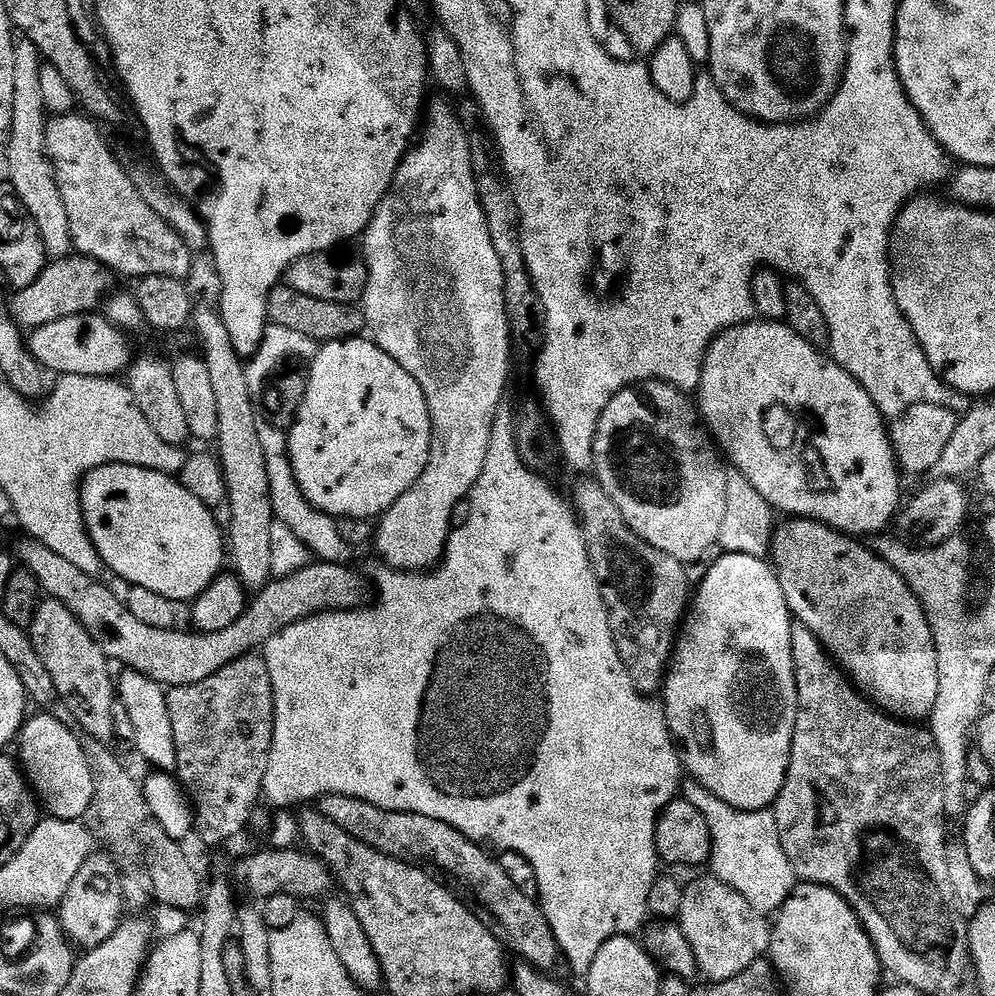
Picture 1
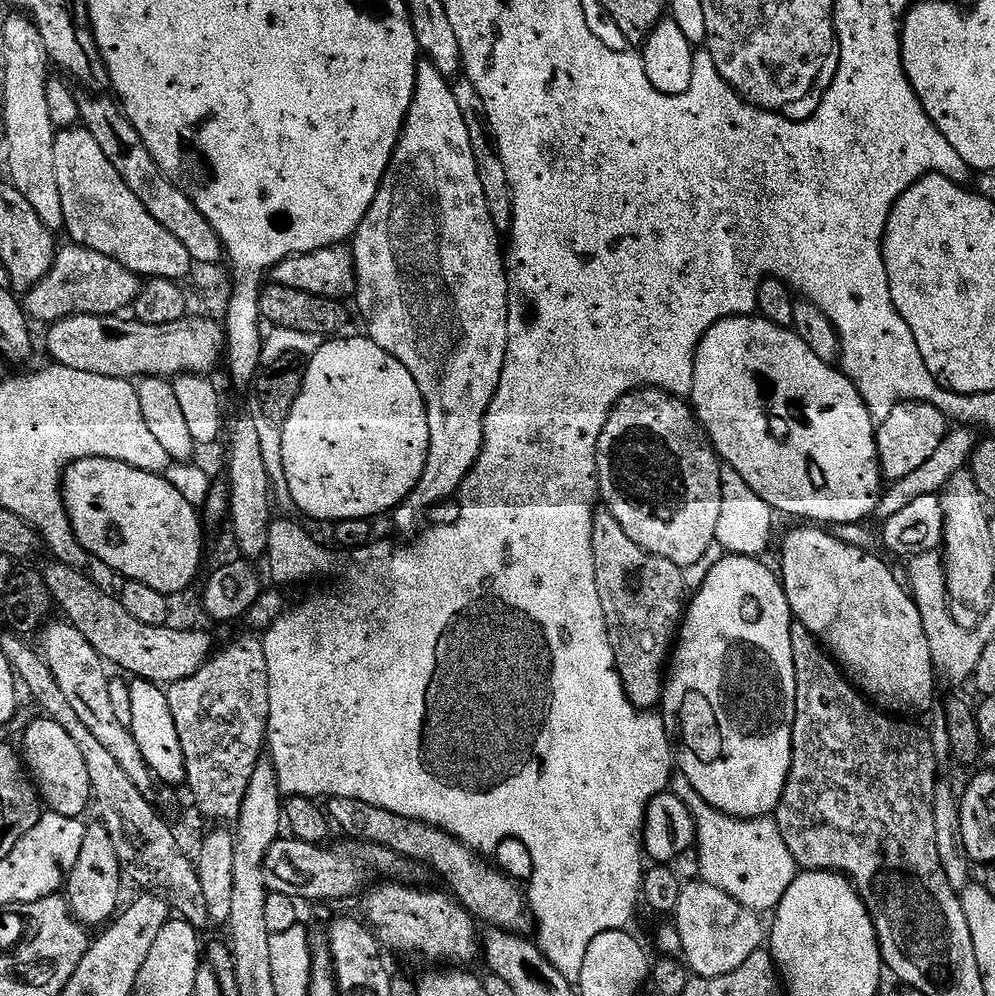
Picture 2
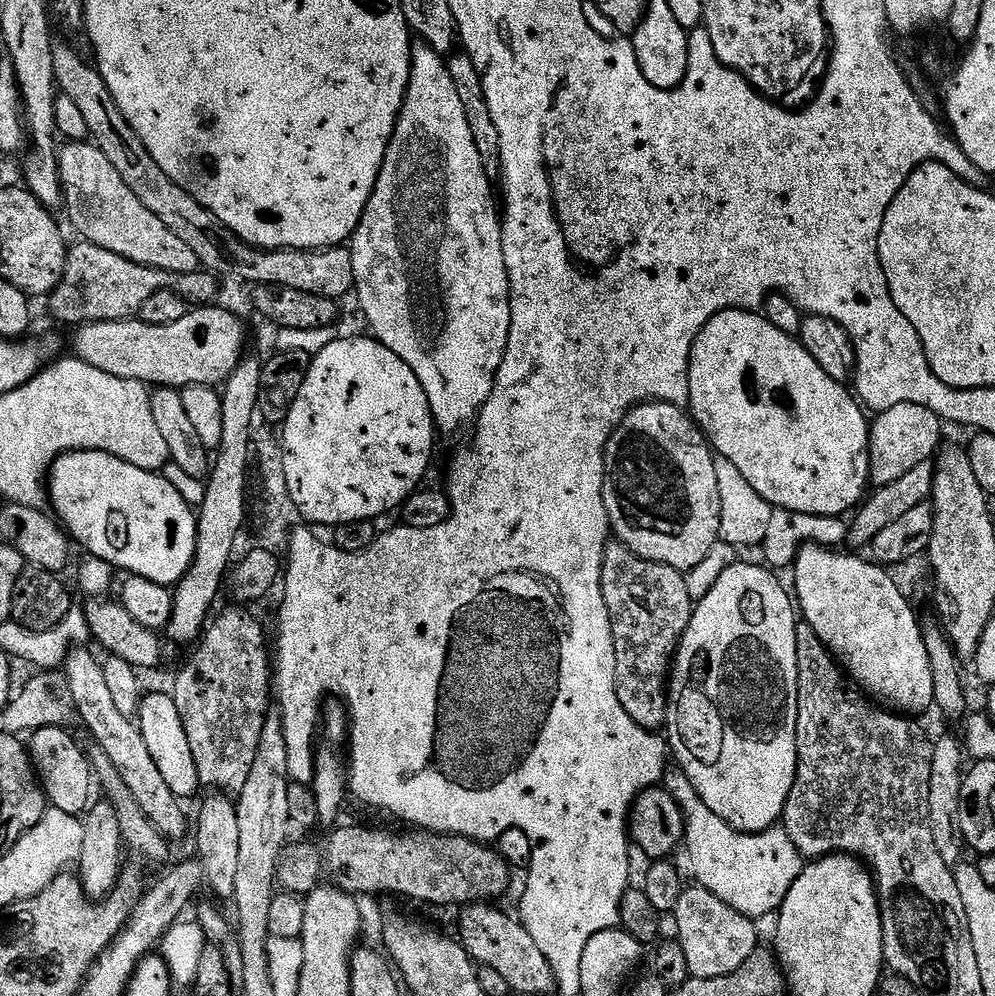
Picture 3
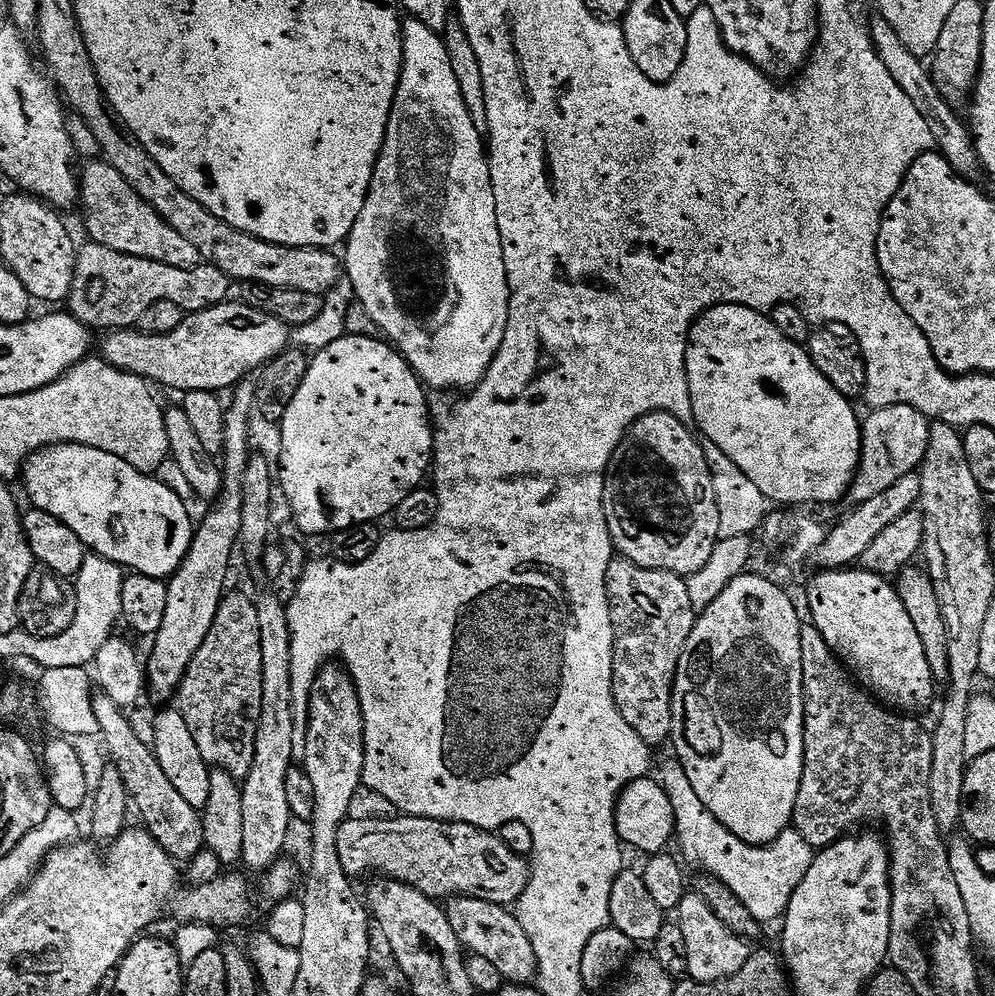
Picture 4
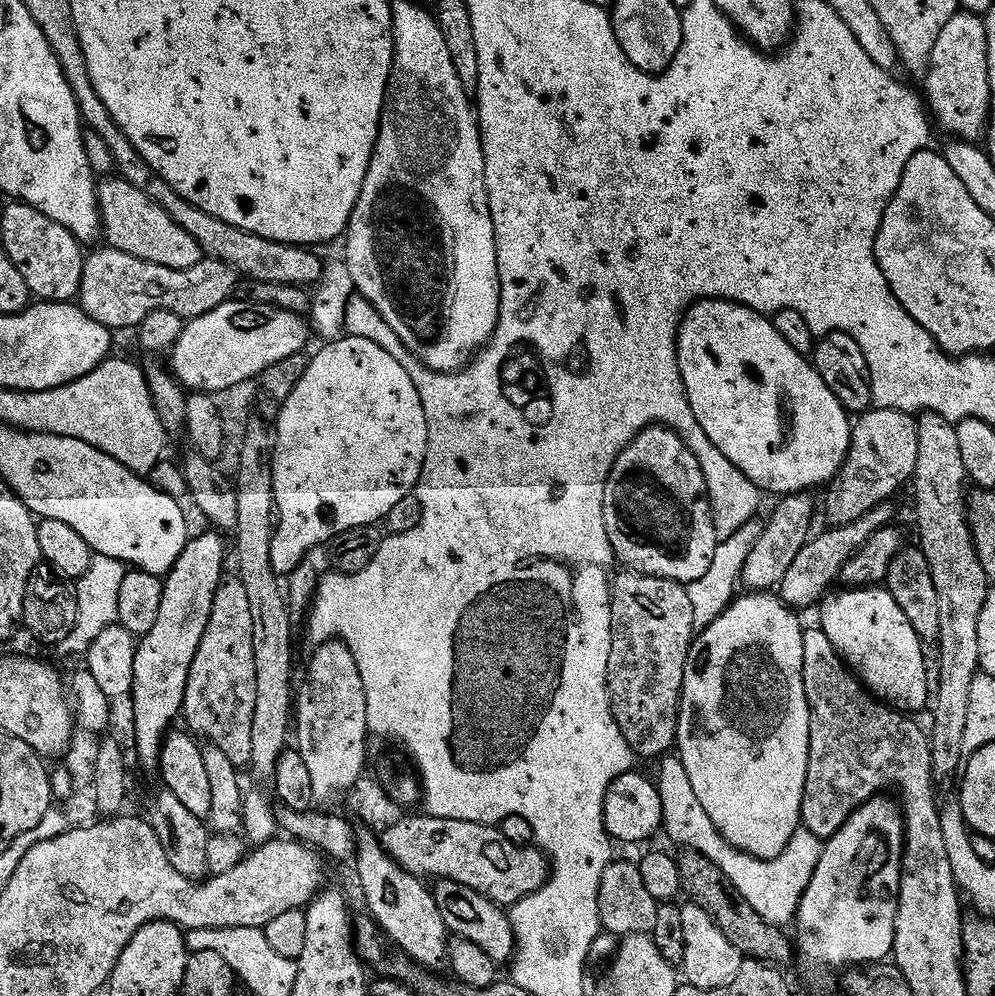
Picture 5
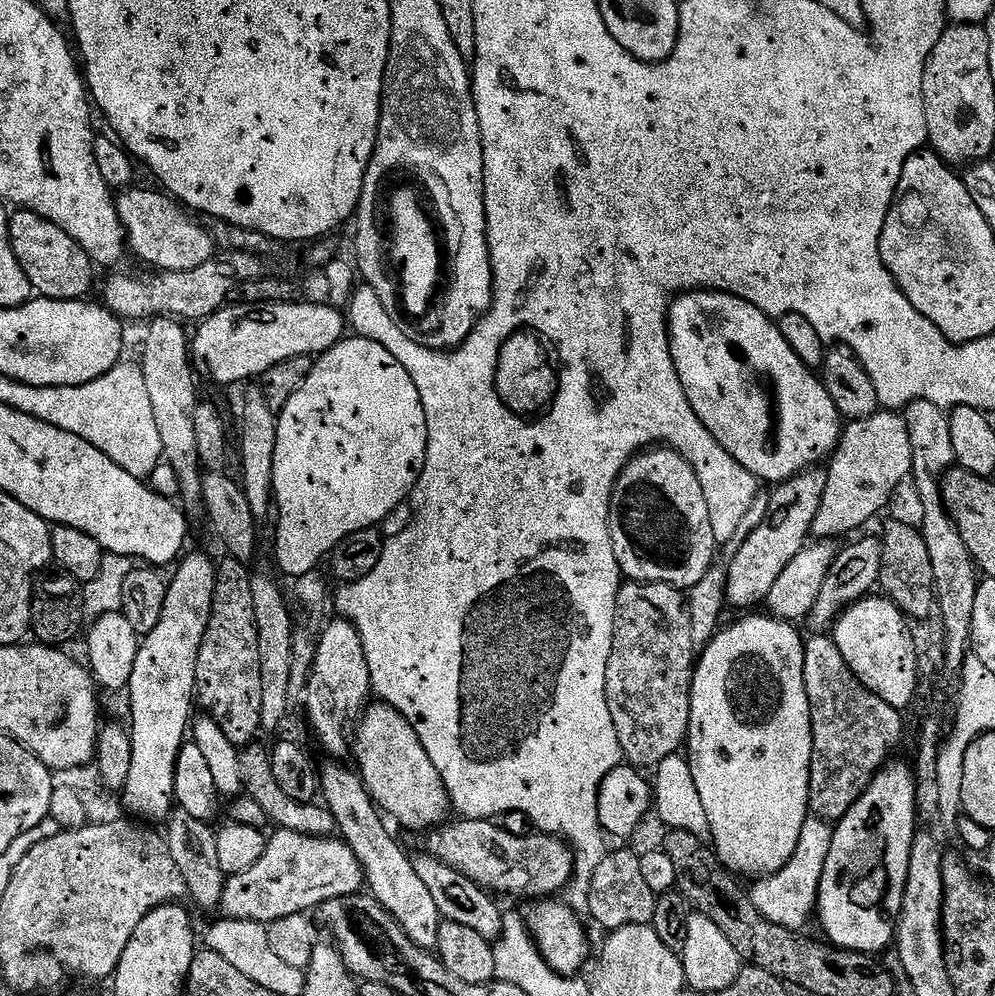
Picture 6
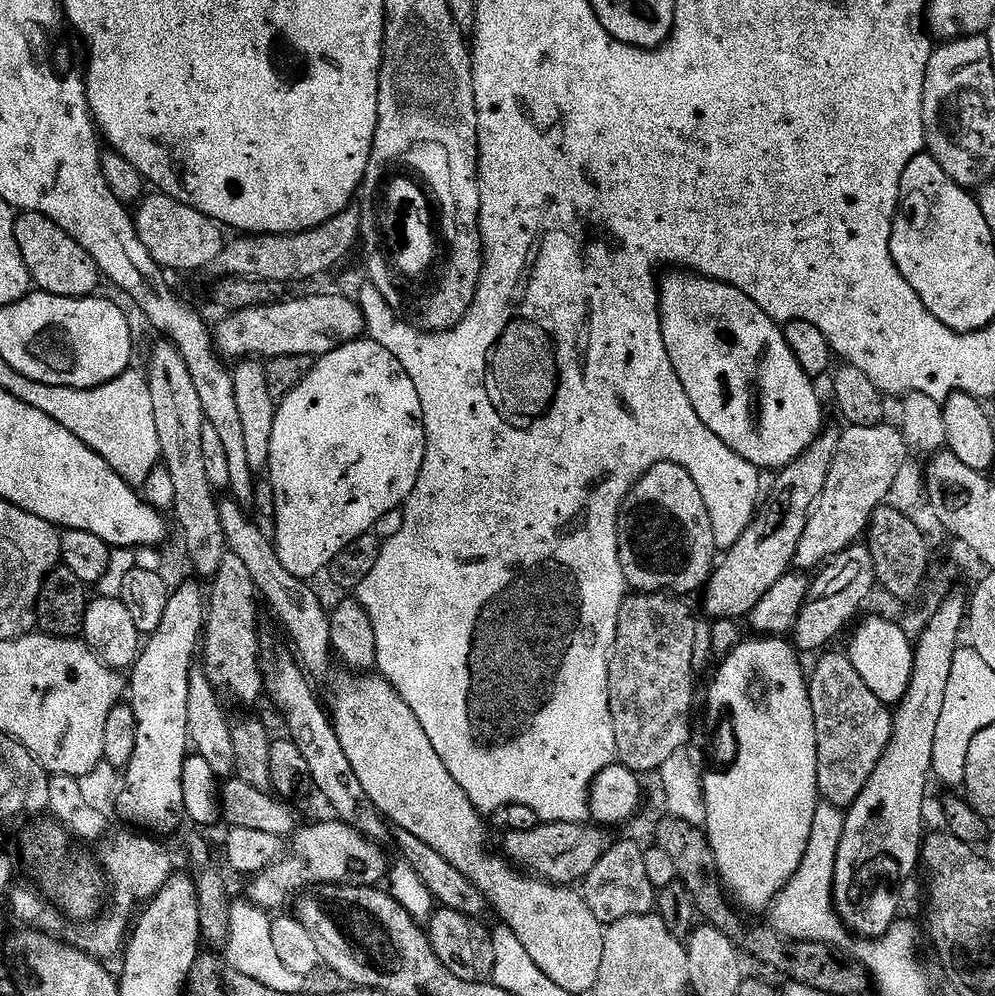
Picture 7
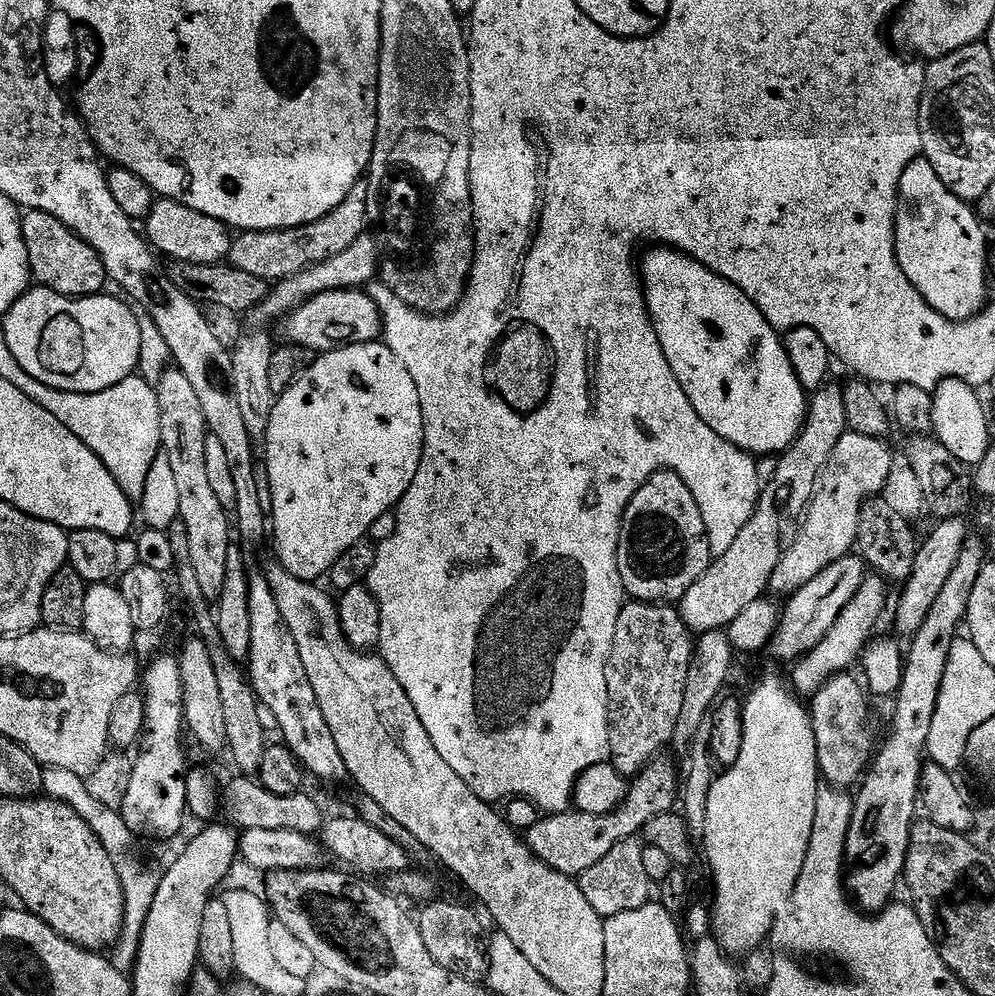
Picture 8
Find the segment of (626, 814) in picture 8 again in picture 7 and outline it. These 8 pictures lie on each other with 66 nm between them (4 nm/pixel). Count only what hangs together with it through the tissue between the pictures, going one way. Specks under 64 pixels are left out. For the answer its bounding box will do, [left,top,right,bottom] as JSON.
[502,822,610,886]

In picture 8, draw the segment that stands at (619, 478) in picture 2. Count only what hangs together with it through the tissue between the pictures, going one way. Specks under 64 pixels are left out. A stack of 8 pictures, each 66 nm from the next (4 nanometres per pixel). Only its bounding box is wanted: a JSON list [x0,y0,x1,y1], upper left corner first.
[618,472,714,602]

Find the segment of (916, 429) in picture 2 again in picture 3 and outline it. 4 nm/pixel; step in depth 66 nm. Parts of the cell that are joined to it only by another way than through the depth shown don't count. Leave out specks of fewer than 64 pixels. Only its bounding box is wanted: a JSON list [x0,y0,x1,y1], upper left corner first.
[868,402,942,488]

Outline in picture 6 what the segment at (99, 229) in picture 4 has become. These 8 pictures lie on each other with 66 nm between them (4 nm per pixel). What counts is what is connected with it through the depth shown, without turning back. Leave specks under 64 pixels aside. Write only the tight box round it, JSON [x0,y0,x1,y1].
[115,186,214,272]

